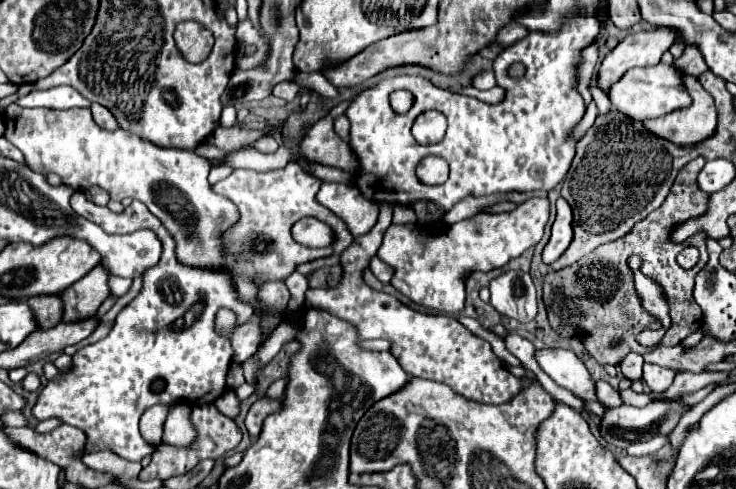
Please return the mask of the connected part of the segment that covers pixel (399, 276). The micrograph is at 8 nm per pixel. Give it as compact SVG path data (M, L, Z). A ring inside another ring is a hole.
M532 197L516 209L514 207L516 205L512 203L500 203L496 209L490 209L492 215L484 213L434 235L426 233L426 237L422 225L392 225L377 252L378 257L394 269L390 285L426 309L448 315L460 313L465 305L465 275L472 271L498 269L542 239L544 225L548 221L548 199Z

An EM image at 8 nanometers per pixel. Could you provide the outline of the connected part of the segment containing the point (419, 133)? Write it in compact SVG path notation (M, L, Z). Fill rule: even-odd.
M428 110L415 119L411 132L414 139L422 145L440 143L447 129L446 117L436 110Z

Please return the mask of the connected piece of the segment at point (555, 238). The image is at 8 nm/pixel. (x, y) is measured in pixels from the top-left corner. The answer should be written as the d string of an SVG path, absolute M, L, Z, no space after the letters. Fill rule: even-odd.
M560 197L556 201L556 219L552 223L552 235L550 241L546 243L544 251L542 251L542 261L546 265L550 265L552 261L556 261L566 247L572 241L572 209L570 205Z

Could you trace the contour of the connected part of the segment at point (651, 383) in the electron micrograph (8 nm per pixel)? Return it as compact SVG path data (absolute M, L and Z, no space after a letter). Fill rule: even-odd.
M646 363L646 365L644 365L644 375L642 375L642 379L644 379L644 383L650 387L650 391L654 391L654 393L664 393L664 391L672 385L674 375L676 375L676 373L672 373L672 369L664 369L664 367Z

